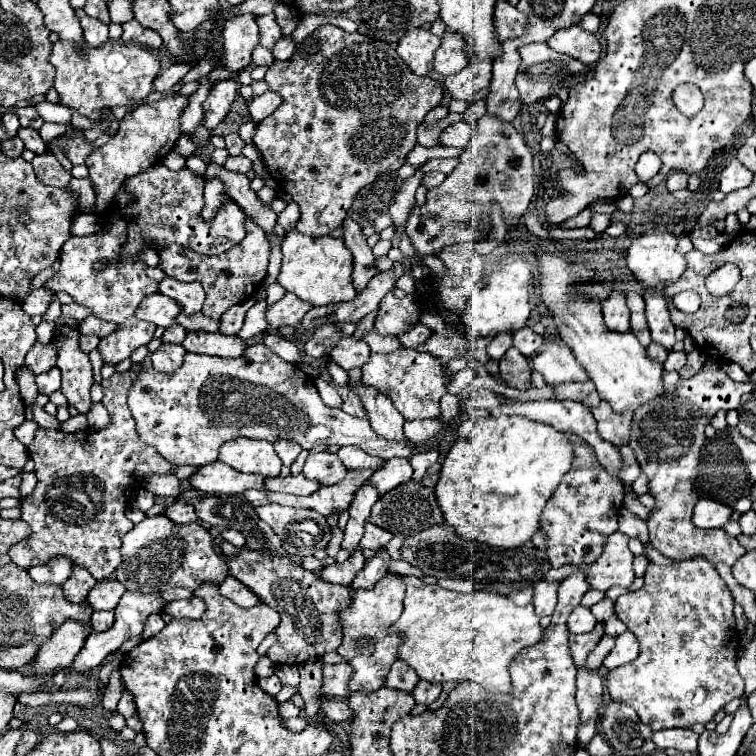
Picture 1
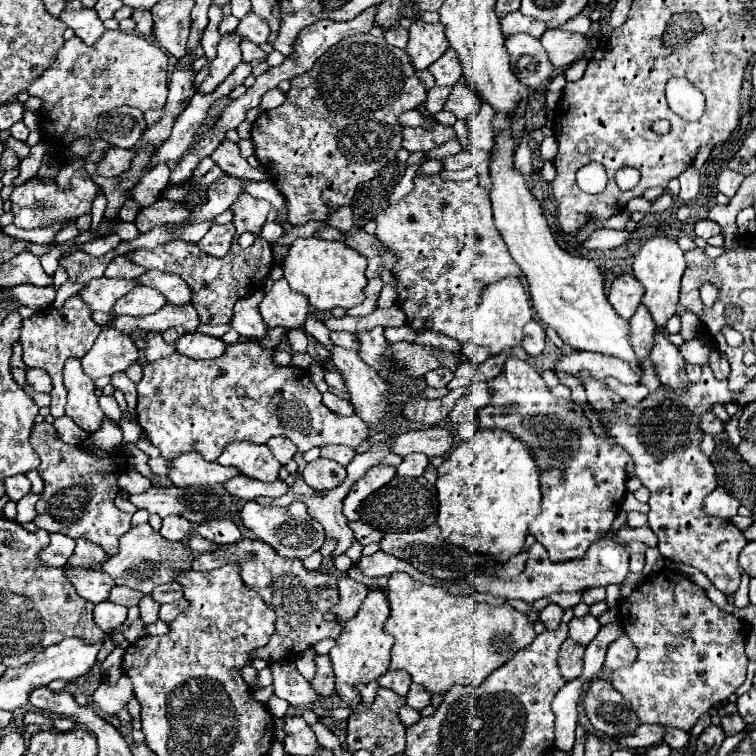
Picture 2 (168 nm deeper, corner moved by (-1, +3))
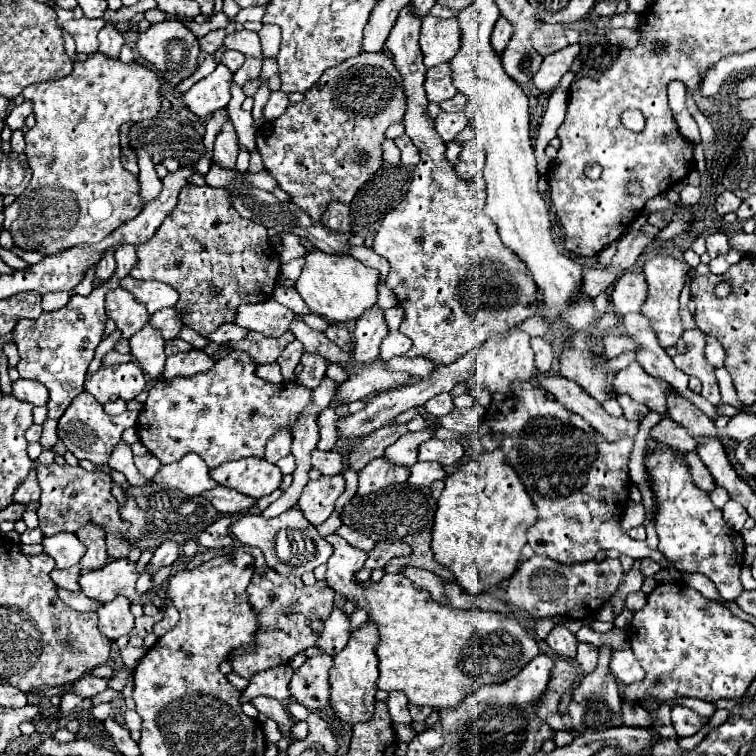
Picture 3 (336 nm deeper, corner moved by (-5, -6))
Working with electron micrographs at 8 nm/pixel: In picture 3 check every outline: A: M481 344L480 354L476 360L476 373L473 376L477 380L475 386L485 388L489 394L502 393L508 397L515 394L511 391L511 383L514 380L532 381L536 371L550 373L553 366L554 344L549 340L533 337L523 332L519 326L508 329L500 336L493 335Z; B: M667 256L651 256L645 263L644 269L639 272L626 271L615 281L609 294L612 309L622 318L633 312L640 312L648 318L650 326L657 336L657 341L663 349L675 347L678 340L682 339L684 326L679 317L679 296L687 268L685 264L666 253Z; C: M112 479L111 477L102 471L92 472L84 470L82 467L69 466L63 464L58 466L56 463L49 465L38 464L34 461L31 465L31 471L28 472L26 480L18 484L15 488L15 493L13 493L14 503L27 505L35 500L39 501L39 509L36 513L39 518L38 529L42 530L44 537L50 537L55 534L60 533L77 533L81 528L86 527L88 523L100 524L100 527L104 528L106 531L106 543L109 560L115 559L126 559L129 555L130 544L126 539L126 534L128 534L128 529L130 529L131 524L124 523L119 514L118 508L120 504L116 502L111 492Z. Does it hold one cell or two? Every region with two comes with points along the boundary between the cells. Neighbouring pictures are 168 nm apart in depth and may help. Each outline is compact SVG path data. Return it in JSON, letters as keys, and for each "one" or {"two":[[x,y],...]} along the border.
{"A":{"two":[[530,338],[529,344],[533,352],[533,363],[536,370]]},"B":{"two":[[643,271],[647,284],[647,294],[640,306],[640,311]]},"C":{"two":[[38,464],[35,468],[35,475],[40,488],[38,500]]}}

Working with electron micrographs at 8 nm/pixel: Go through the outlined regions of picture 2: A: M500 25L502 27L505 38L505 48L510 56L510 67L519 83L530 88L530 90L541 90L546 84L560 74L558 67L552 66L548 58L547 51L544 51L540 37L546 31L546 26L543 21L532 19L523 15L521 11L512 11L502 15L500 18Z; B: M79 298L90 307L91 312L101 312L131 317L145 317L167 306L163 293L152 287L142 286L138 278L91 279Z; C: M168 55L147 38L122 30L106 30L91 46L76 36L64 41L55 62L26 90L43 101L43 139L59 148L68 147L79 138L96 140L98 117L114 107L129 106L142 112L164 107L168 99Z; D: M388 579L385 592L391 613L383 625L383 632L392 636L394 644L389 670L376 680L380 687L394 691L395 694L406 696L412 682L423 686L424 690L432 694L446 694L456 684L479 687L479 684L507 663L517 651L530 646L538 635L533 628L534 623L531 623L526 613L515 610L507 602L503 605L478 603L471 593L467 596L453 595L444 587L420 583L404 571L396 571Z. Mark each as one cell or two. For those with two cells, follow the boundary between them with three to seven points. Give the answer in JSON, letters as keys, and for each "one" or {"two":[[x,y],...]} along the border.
{"A":{"two":[[506,37],[527,34],[539,38]]},"B":{"two":[[141,285],[135,286],[123,294],[114,303],[113,313]]},"C":"one","D":{"two":[[389,670],[403,669],[411,677],[412,681]]}}

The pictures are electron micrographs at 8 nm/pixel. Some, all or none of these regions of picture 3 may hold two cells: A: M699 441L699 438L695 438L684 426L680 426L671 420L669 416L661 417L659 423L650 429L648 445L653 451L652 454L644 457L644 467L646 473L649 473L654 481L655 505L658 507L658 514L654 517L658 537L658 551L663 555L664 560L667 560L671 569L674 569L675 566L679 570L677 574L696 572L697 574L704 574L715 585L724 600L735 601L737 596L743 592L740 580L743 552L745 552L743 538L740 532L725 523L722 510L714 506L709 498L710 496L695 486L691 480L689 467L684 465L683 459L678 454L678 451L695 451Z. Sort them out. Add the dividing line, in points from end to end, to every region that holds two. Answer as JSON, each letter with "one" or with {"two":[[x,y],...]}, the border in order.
{"A":{"two":[[648,441],[665,443],[677,451]]}}

